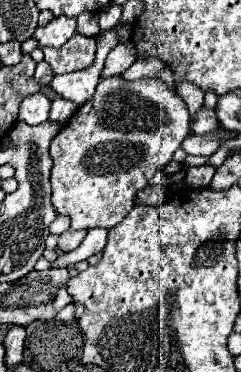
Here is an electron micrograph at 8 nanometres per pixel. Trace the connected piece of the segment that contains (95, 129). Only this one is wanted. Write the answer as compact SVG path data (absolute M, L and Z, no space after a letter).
M121 76L101 78L95 94L77 108L69 122L59 130L51 142L51 202L59 214L71 218L73 230L89 228L113 228L135 206L137 190L149 186L149 180L157 170L163 170L173 152L189 134L189 110L183 98L169 90L161 78L143 78L143 80L123 80Z

